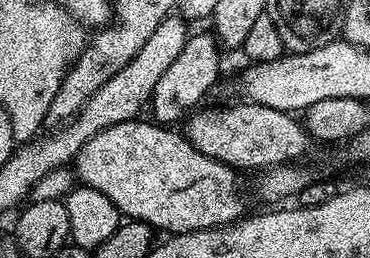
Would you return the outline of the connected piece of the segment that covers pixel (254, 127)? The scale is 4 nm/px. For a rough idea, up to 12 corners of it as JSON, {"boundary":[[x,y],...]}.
{"boundary":[[266,104],[194,111],[195,150],[238,170],[300,161],[304,123]]}

